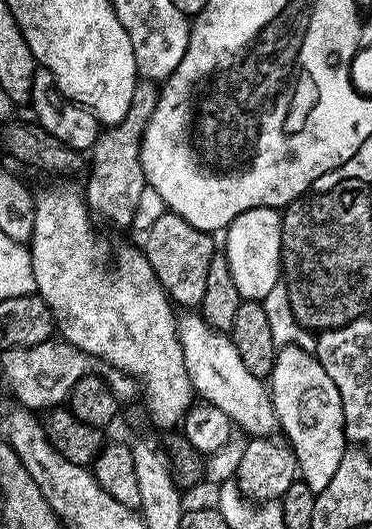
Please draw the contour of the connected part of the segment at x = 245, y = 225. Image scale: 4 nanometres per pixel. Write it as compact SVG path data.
M278 209L246 211L235 217L223 234L222 255L230 263L230 279L234 279L234 287L238 287L238 295L243 300L262 302L274 285L282 281L281 220L282 213Z

